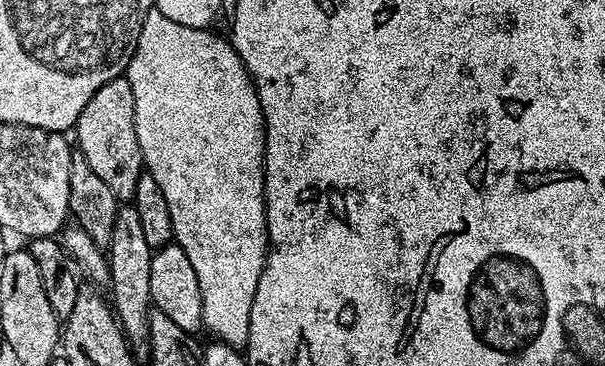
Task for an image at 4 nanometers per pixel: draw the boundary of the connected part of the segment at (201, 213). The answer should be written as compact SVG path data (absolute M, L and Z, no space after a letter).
M149 19L142 23L142 31L140 38L136 44L134 55L128 64L128 72L126 74L130 83L130 91L134 91L134 131L138 135L138 147L142 151L142 159L147 173L154 177L158 183L159 190L163 192L163 198L170 211L170 222L173 224L173 233L175 244L182 247L182 251L186 251L190 263L194 266L194 272L198 274L198 287L202 290L202 319L204 320L204 329L212 332L211 335L215 340L222 342L224 345L231 345L233 349L243 350L248 344L248 336L250 335L250 307L254 307L254 291L258 291L258 279L262 279L262 267L264 260L268 257L268 224L266 223L266 206L264 206L264 116L262 115L262 107L258 103L258 91L254 87L252 77L248 74L248 69L242 63L242 59L234 51L234 47L228 42L227 37L220 36L219 33L211 33L210 31L197 31L186 41L164 41L170 35L165 24L157 19Z

